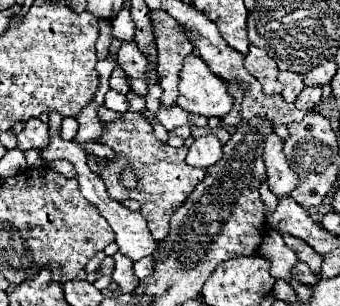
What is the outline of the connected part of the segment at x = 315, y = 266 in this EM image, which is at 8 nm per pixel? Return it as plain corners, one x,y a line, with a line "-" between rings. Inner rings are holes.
282,234
282,238
284,238
284,242
298,254
298,260
300,260
300,262
308,264
310,270
314,270
316,274
320,274
322,256
318,256
318,254
304,242
304,240
298,240
298,238
294,238
294,236
286,236
286,234

